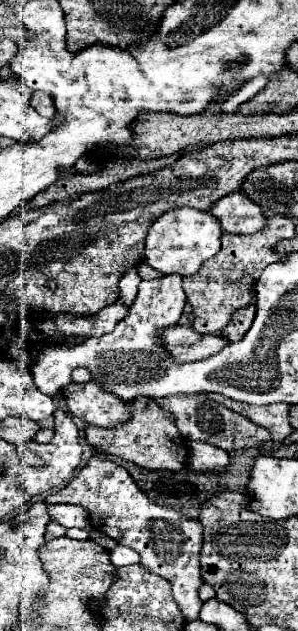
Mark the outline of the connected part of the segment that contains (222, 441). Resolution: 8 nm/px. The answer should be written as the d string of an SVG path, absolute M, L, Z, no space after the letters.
M195 393L195 395L169 395L169 397L161 397L155 399L155 403L171 413L177 429L183 433L183 437L187 437L189 441L203 441L203 443L211 443L215 447L221 447L225 451L233 451L233 449L245 449L245 447L257 447L265 441L269 441L269 433L267 429L255 425L253 421L249 421L247 417L233 413L231 409L227 409L225 405L219 405L211 399L207 399L205 393Z

